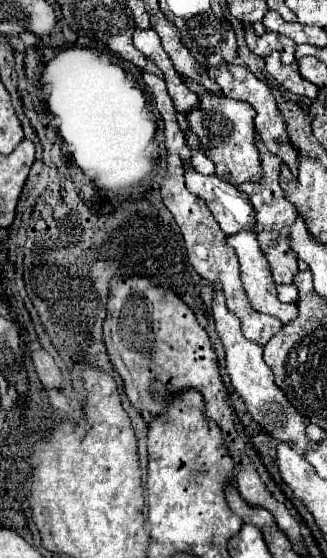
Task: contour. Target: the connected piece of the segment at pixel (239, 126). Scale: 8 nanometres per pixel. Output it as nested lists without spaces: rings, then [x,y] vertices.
[[[183,78],[183,80],[189,86],[189,90],[199,94],[201,106],[189,112],[187,122],[191,130],[197,134],[199,142],[209,150],[205,154],[207,158],[215,162],[215,168],[217,168],[215,174],[233,186],[239,186],[243,182],[261,182],[261,158],[257,152],[255,126],[253,126],[255,110],[245,102],[231,100],[227,96],[215,96],[207,92],[201,84],[189,78]]]

